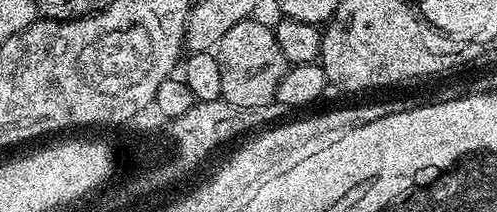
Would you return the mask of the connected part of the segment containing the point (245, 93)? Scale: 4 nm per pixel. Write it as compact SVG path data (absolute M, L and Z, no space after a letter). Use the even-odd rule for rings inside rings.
M248 18L237 22L229 34L221 38L217 45L217 55L221 66L221 97L238 108L256 108L275 100L277 86L285 78L288 62L277 46L274 27L265 25L259 18Z

